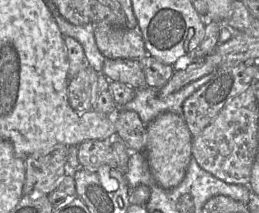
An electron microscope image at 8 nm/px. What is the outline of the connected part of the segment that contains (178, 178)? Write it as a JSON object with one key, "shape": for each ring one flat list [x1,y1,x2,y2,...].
{"shape":[[172,112,162,113,146,125,146,130,147,146,145,155,155,181,164,189,176,187,183,180,192,158,193,137,183,115]]}

